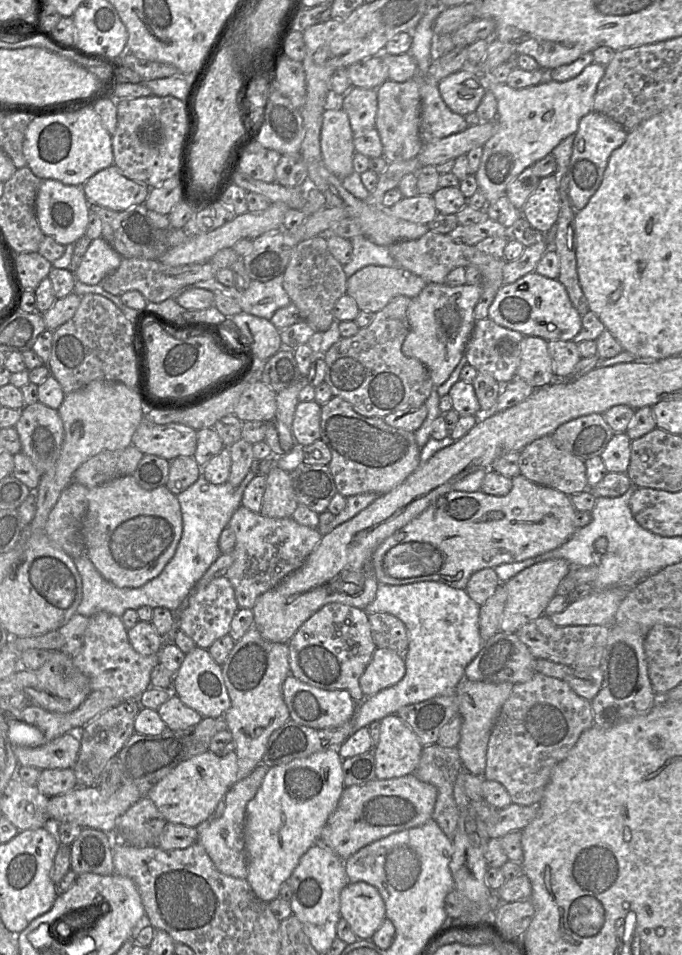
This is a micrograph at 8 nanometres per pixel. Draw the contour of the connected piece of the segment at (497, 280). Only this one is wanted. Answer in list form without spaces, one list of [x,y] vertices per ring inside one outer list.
[[[428,231],[416,240],[399,241],[388,246],[390,255],[402,268],[420,276],[426,282],[445,284],[446,276],[456,267],[476,267],[482,274],[482,294],[474,309],[476,321],[488,318],[489,307],[503,284],[504,258],[496,258],[479,251],[475,245],[455,243],[448,234]]]

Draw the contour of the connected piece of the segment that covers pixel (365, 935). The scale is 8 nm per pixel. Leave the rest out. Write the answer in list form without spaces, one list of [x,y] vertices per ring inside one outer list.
[[[350,882],[340,894],[340,914],[358,939],[372,939],[386,919],[386,906],[376,887]]]

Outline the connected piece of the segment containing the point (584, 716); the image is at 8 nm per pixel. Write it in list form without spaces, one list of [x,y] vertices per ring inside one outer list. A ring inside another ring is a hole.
[[[536,673],[529,681],[513,685],[492,729],[483,779],[500,782],[514,804],[538,805],[554,766],[573,748],[581,733],[593,726],[591,701],[580,697],[563,679]]]

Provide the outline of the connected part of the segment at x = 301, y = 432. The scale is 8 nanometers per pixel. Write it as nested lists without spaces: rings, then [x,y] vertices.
[[[314,400],[297,404],[292,422],[292,435],[297,445],[307,446],[320,439],[321,406]]]

